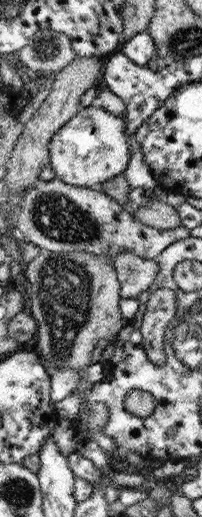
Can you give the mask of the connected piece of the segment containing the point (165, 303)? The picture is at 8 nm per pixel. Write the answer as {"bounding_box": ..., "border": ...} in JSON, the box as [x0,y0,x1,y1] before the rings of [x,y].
{"bounding_box":[141,288,177,366],"border":[[[160,288],[149,296],[141,328],[143,347],[152,364],[161,366],[165,363],[163,340],[168,337],[168,326],[177,314],[177,298],[173,290]]]}

